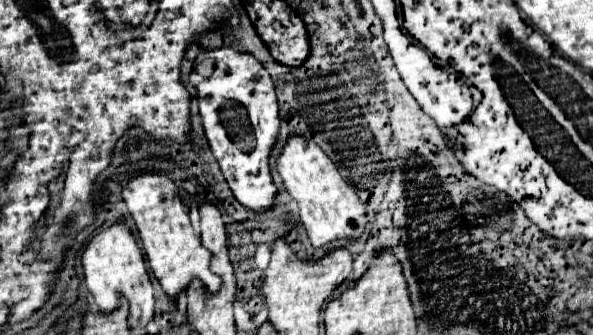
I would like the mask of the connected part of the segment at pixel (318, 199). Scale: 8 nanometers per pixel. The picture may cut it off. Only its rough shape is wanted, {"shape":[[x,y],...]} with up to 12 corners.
{"shape":[[289,136],[277,172],[315,248],[361,236],[365,208],[313,140]]}

